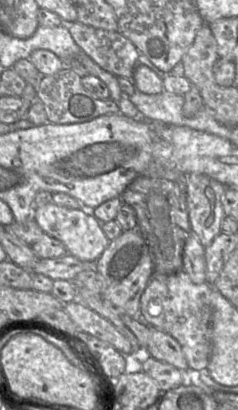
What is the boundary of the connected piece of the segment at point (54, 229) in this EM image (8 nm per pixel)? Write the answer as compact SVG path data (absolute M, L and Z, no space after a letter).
M50 202L35 208L32 218L44 233L61 241L67 253L81 261L96 262L110 243L101 228L101 222L80 209L71 209Z

